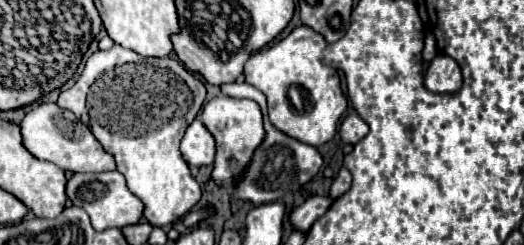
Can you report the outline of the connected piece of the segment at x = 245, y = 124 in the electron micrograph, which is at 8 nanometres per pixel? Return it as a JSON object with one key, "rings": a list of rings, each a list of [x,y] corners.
{"rings":[[[216,96],[204,106],[202,122],[216,140],[216,158],[214,158],[214,168],[212,168],[212,180],[216,182],[216,186],[232,188],[244,176],[246,168],[250,166],[254,148],[258,148],[258,144],[262,144],[262,140],[266,138],[260,106],[254,100]]]}

